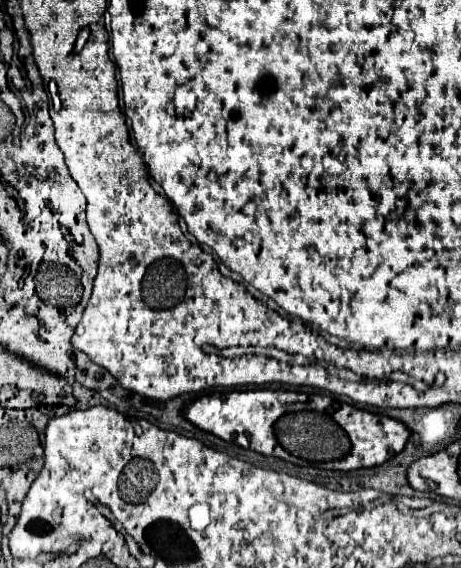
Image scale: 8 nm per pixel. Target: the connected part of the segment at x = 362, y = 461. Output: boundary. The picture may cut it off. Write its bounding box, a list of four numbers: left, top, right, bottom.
[320,404,408,472]

